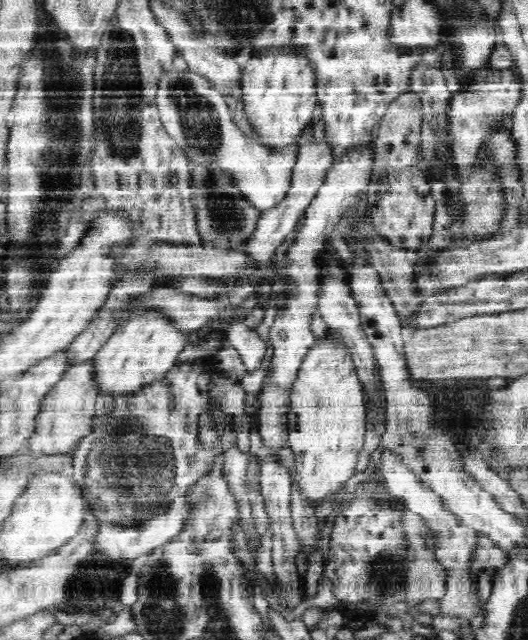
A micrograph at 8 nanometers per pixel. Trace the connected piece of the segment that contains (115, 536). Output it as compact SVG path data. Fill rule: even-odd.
M182 497L176 498L172 505L166 509L164 515L158 515L156 519L150 519L150 521L142 523L140 527L114 527L114 525L106 525L106 523L100 521L94 527L96 535L92 535L92 539L90 539L90 542L92 542L91 555L106 555L110 559L136 559L136 557L148 555L154 547L170 541L180 531L188 513L186 500Z

